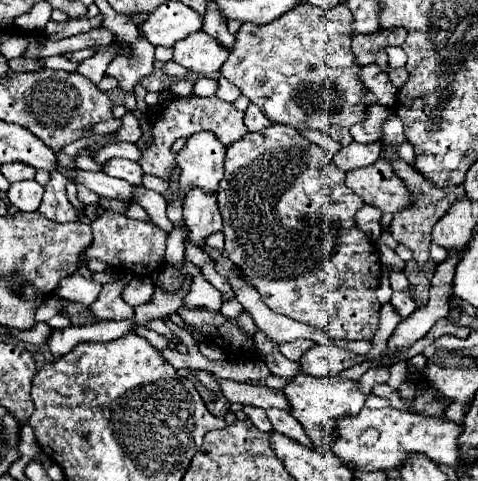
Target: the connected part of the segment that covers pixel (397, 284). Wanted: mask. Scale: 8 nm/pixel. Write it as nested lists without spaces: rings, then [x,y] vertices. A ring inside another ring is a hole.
[[[388,266],[390,274],[388,274],[388,280],[390,280],[390,286],[392,290],[408,290],[408,280],[406,280],[406,274],[400,272],[400,270],[394,270],[392,266]]]

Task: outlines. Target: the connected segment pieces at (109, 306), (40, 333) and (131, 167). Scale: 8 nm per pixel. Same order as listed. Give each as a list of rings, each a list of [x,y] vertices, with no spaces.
[[[126,278],[102,286],[102,292],[94,304],[90,304],[90,314],[100,320],[134,320],[134,308],[128,306],[120,294],[126,284]]]
[[[38,322],[32,330],[28,332],[22,332],[22,330],[6,330],[6,336],[8,338],[14,338],[14,340],[22,340],[22,342],[28,342],[28,344],[34,344],[34,346],[44,346],[48,342],[48,338],[52,336],[54,328],[48,326],[46,322]]]
[[[110,158],[104,164],[104,174],[110,174],[114,178],[122,178],[130,184],[140,184],[140,180],[142,180],[140,164],[126,160],[126,158]]]

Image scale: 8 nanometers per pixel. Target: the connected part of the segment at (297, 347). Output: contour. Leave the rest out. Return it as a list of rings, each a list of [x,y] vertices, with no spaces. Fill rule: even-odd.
[[[292,340],[292,342],[286,342],[280,346],[280,352],[288,358],[288,360],[294,360],[294,362],[300,362],[300,358],[314,346],[316,342],[312,340]]]

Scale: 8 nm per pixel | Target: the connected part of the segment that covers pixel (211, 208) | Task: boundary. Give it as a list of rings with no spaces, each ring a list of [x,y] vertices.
[[[190,188],[190,192],[184,194],[184,222],[190,228],[190,236],[196,244],[202,244],[204,236],[222,228],[216,198],[216,192],[202,192],[200,188]]]

